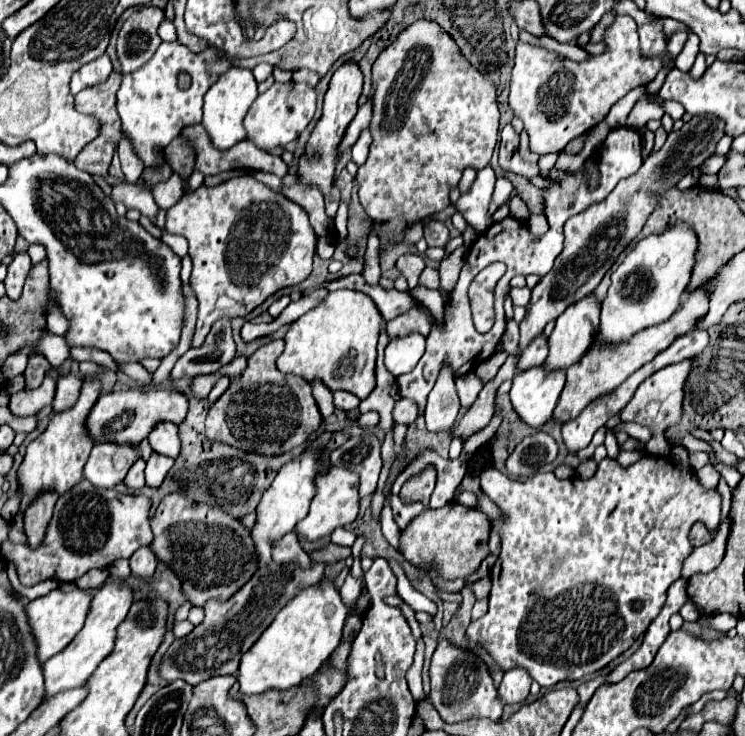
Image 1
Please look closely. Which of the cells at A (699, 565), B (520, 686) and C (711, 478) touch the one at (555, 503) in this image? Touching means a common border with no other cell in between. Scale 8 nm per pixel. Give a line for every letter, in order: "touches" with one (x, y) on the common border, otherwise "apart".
A: touches (683, 562)
B: touches (523, 668)
C: touches (707, 489)

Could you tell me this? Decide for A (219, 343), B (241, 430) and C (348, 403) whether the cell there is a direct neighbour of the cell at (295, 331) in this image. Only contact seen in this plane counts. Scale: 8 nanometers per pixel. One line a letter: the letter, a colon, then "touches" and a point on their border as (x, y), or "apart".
A: apart
B: touches (286, 372)
C: touches (349, 392)

